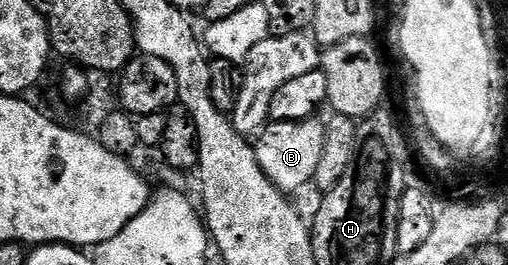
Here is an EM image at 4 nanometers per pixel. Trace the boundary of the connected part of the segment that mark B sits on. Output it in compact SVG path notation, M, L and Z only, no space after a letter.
M312 116L303 121L270 121L257 134L254 154L258 165L270 182L287 195L293 195L314 180L320 155L324 155L326 138L326 121L318 120L317 116Z

